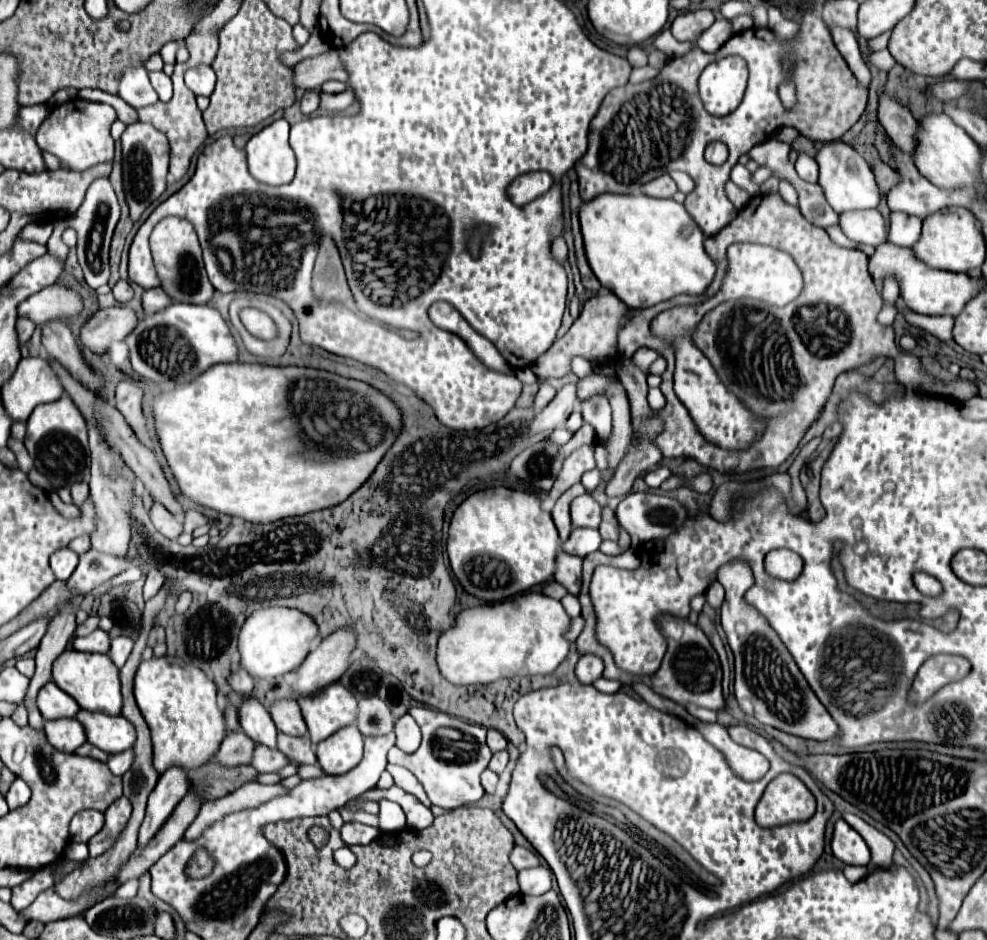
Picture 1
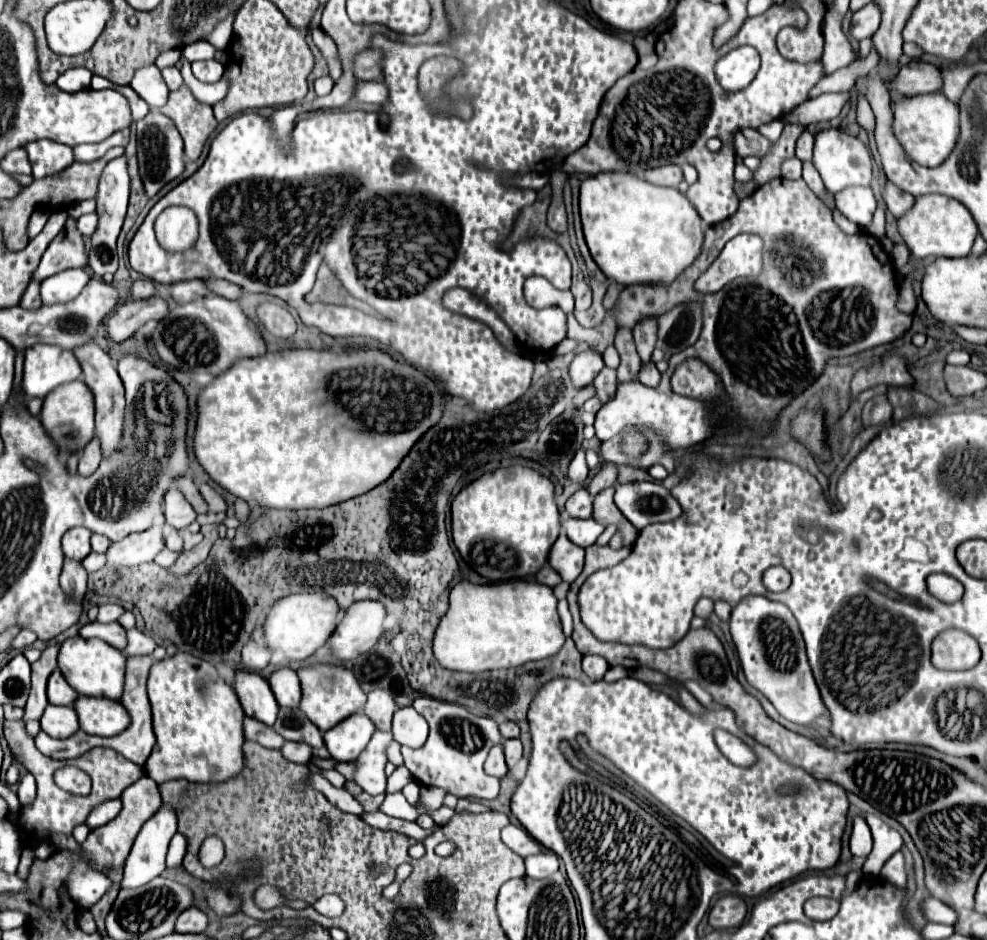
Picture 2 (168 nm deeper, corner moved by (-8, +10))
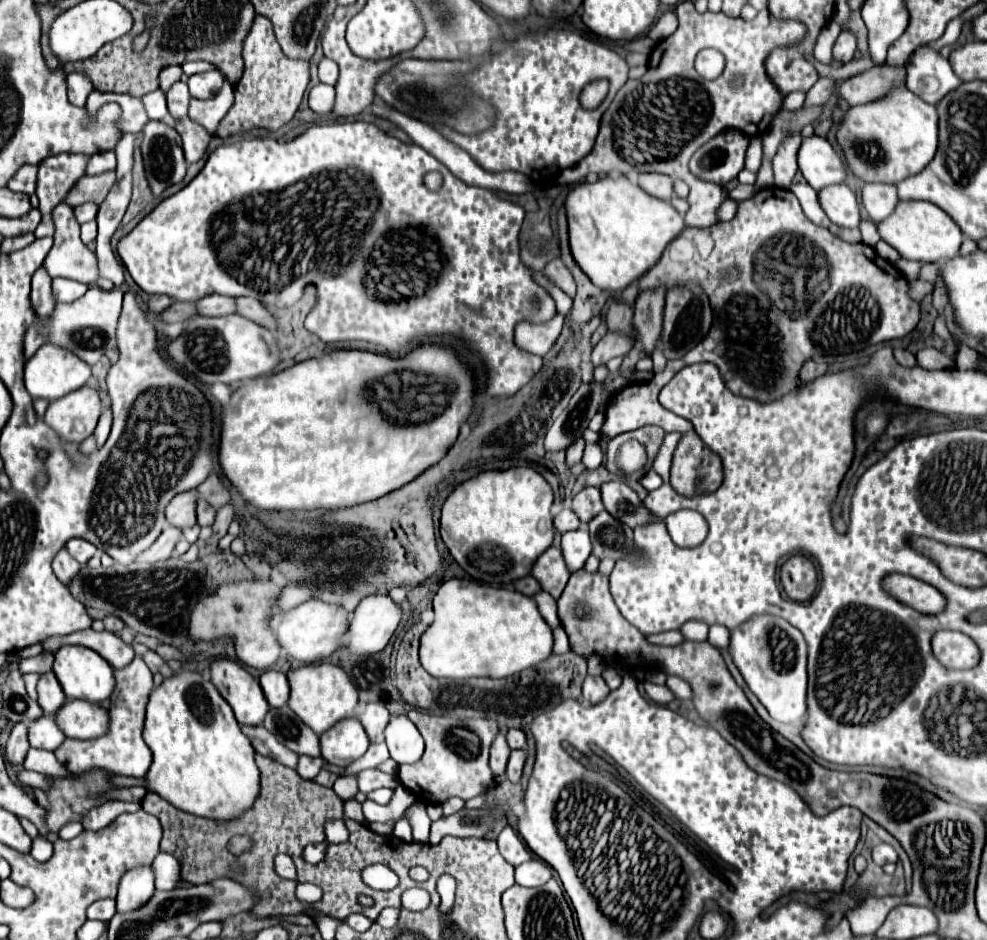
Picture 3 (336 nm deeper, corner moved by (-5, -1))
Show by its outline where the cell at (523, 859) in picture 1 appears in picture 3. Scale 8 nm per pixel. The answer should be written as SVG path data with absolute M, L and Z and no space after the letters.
M509 825L499 833L497 847L499 847L499 853L503 855L503 859L507 863L511 863L513 867L517 867L517 865L521 865L521 863L525 863L525 861L529 861L533 857L529 847L525 845L525 841Z

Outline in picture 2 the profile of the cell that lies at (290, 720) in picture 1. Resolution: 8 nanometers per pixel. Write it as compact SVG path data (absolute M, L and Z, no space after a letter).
M282 668L282 670L274 672L268 678L268 682L270 682L270 688L282 708L298 708L300 706L302 692L300 692L300 680L294 670Z

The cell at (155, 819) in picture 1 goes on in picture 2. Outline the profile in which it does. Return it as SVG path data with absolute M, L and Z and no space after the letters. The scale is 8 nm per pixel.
M162 804L162 808L142 826L142 830L136 836L136 842L124 864L122 888L140 888L140 886L148 884L152 878L162 874L162 870L166 868L168 844L170 844L172 836L176 834L176 830L178 830L178 816L174 816L174 808L166 808L166 804Z

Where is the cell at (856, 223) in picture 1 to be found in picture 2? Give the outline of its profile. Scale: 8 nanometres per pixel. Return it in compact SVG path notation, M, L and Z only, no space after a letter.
M846 188L836 196L836 208L860 228L866 228L872 222L876 210L876 198L870 188Z

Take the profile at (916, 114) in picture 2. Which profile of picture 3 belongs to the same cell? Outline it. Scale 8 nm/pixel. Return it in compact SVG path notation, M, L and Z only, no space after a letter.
M907 87L891 91L887 99L849 107L835 133L849 173L865 183L899 183L919 173L937 151L937 109Z

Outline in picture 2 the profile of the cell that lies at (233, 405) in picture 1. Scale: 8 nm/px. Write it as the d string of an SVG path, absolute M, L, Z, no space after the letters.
M366 348L342 354L282 350L236 360L226 372L198 392L198 422L192 440L194 456L204 472L224 490L264 508L326 508L366 494L366 490L386 480L414 446L414 440L440 420L440 386L406 366L410 364L398 364L388 354Z

